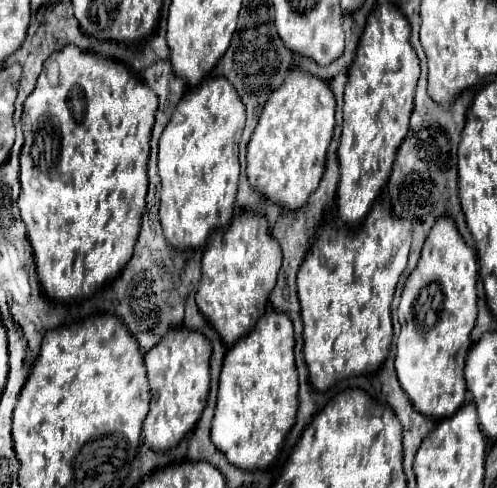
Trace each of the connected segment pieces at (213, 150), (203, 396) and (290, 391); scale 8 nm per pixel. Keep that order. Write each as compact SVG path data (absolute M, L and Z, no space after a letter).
M206 77L202 85L186 91L182 97L182 105L174 111L170 125L166 125L160 137L160 151L158 151L158 173L162 179L162 193L160 193L160 223L164 229L166 241L176 249L200 249L206 247L210 233L220 229L228 229L234 217L234 197L238 189L238 143L244 131L246 109L234 93L234 85L230 81L222 81L222 77Z
M174 329L174 333L166 333L156 349L150 349L144 357L152 387L152 401L144 419L142 437L152 451L162 453L176 447L198 423L210 393L210 353L210 343L202 333Z
M268 311L250 337L242 337L224 357L212 441L242 471L268 469L296 423L298 373L294 365L294 329L286 313Z

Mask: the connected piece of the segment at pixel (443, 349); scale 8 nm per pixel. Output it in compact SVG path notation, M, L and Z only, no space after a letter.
M442 217L436 221L434 229L430 231L426 245L422 247L420 261L416 269L408 275L404 283L404 291L398 305L398 321L400 321L400 337L398 337L398 351L396 351L396 373L400 387L410 397L414 409L418 413L432 417L432 419L446 419L452 417L466 399L466 381L464 381L464 363L470 351L472 339L470 331L476 325L476 255L464 243L462 235L458 233L452 219Z

